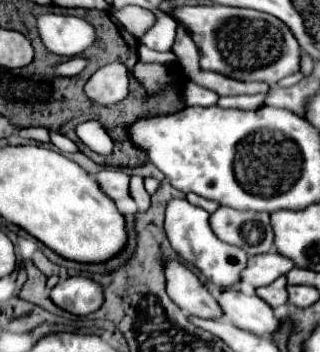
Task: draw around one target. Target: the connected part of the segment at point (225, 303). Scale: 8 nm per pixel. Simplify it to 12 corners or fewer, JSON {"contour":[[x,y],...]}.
{"contour":[[227,289],[219,305],[227,321],[255,335],[281,327],[257,295]]}

